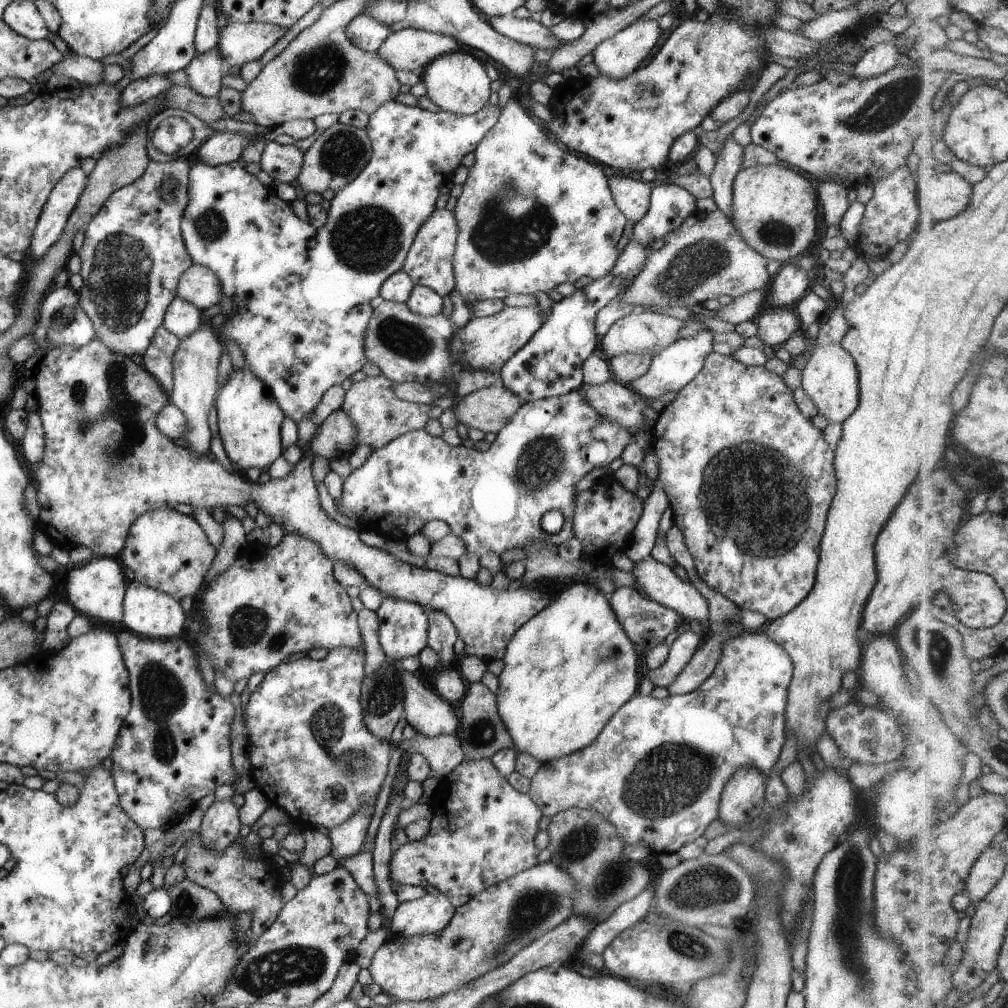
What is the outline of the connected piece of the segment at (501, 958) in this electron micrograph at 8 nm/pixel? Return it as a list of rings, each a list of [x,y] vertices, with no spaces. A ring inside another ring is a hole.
[[[551,861],[533,865],[528,869],[523,869],[518,873],[515,873],[512,877],[506,878],[497,884],[484,888],[481,892],[470,897],[467,902],[462,905],[455,904],[453,916],[449,919],[449,922],[440,929],[426,935],[411,935],[407,938],[401,935],[392,936],[389,940],[385,941],[372,956],[370,960],[368,971],[371,974],[372,982],[380,986],[380,990],[383,993],[390,994],[391,997],[397,998],[399,1001],[424,1001],[425,999],[434,999],[441,995],[447,994],[449,991],[461,988],[469,981],[475,980],[487,971],[494,969],[496,966],[502,965],[507,962],[518,950],[521,950],[525,945],[533,942],[538,936],[545,934],[548,930],[554,929],[559,923],[562,923],[567,917],[572,914],[573,899],[572,893],[574,892],[574,880],[564,873],[558,866],[555,866]],[[460,940],[470,940],[471,946],[465,948],[465,950],[455,949],[455,945]]]

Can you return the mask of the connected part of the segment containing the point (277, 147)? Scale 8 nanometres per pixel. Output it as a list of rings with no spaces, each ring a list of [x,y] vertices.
[[[268,139],[258,160],[261,170],[268,174],[275,184],[289,184],[301,170],[304,152],[292,143]]]

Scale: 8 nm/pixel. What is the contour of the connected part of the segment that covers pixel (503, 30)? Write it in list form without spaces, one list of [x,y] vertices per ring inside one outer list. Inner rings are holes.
[[[505,13],[486,20],[495,32],[515,42],[528,44],[534,50],[557,47],[560,41],[547,30],[547,27],[539,24],[535,17],[520,19],[513,17],[511,13]]]

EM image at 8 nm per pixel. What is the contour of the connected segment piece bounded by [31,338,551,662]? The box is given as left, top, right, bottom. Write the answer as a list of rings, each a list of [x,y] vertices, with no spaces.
[[[93,338],[80,347],[71,345],[53,346],[38,360],[31,376],[35,382],[34,396],[38,402],[36,413],[44,430],[44,451],[35,472],[37,480],[36,501],[39,514],[35,528],[45,532],[51,542],[65,550],[74,546],[85,546],[92,556],[117,558],[123,546],[131,521],[142,512],[151,509],[173,508],[177,503],[213,509],[222,507],[244,507],[252,502],[285,533],[294,533],[319,545],[321,552],[332,562],[342,562],[357,569],[363,577],[364,586],[375,588],[383,595],[395,600],[421,605],[424,610],[442,612],[453,623],[459,638],[464,642],[464,654],[473,655],[485,662],[502,660],[505,647],[513,633],[533,615],[550,603],[548,588],[529,586],[497,592],[489,585],[480,586],[475,579],[454,577],[437,571],[414,567],[384,549],[366,546],[357,537],[359,531],[345,527],[327,517],[319,506],[319,497],[311,475],[311,458],[323,456],[327,460],[341,454],[348,455],[355,449],[356,428],[348,414],[341,409],[329,415],[316,428],[310,441],[310,455],[303,455],[284,478],[258,482],[250,481],[243,473],[223,469],[216,460],[207,459],[185,447],[178,447],[171,439],[160,433],[154,420],[158,410],[167,402],[168,396],[156,380],[144,369],[133,363],[131,357],[120,355]]]

